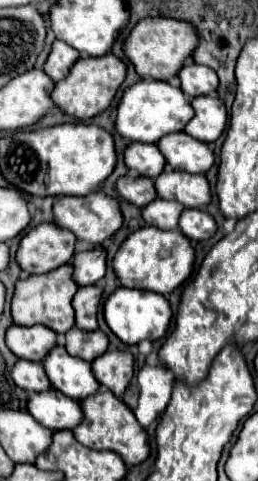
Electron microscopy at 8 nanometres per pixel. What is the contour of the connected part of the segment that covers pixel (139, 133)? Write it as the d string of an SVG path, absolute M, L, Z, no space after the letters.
M138 81L136 85L128 87L120 99L116 109L116 129L122 137L130 141L142 143L158 143L164 135L178 133L186 127L192 119L192 105L190 99L178 85L170 85L166 81Z

